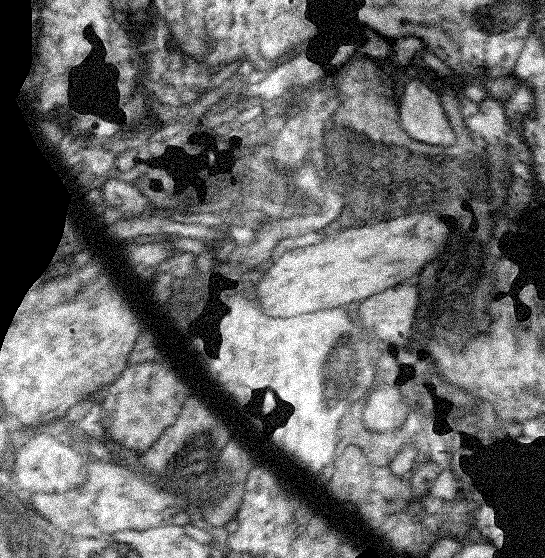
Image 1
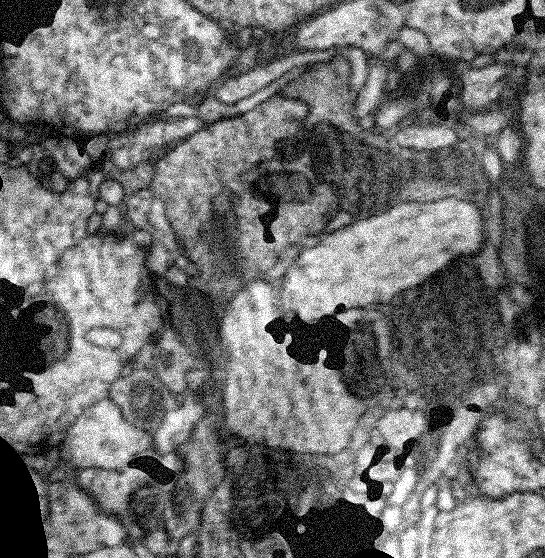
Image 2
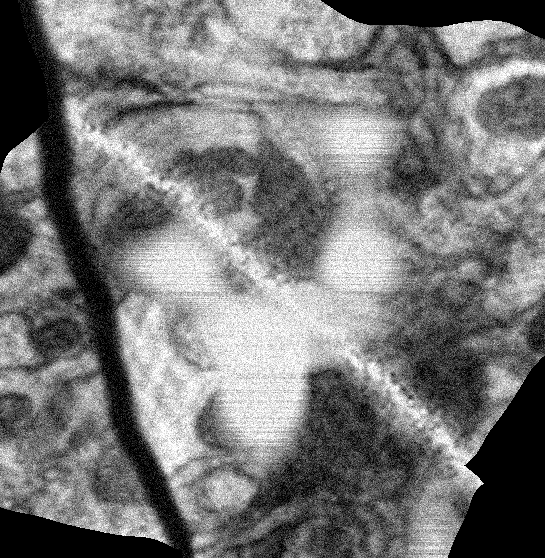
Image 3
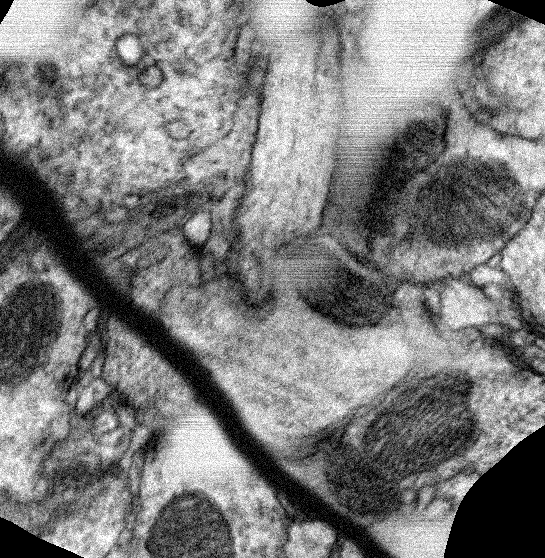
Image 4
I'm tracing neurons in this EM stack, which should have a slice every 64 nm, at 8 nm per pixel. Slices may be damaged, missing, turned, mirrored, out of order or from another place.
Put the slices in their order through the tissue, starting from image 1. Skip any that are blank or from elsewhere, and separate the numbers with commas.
1, 2, 3, 4

